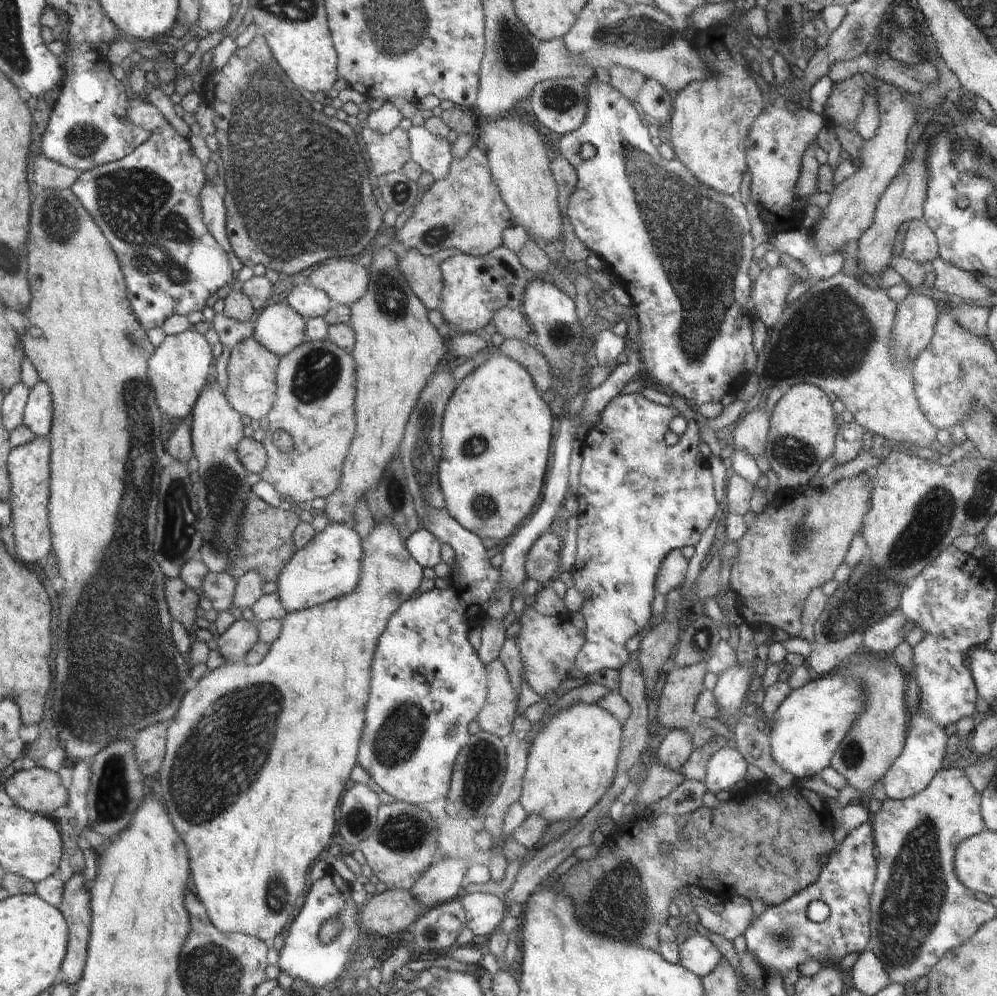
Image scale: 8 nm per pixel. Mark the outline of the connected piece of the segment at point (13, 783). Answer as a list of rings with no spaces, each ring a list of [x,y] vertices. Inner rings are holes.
[[[45,767],[22,769],[5,780],[4,787],[14,804],[43,815],[50,816],[71,801],[71,791],[60,773]]]

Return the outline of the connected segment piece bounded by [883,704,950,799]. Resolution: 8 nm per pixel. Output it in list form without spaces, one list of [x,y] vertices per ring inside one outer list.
[[[918,705],[918,710],[912,714],[911,730],[907,734],[907,746],[896,762],[884,775],[884,792],[891,799],[907,799],[922,792],[931,778],[941,769],[942,760],[947,754],[949,732],[944,730],[925,710]]]

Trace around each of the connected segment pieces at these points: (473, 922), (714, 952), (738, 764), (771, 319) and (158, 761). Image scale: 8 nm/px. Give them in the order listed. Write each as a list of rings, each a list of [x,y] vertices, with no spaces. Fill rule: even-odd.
[[[462,893],[459,897],[465,910],[467,927],[474,936],[490,936],[504,918],[504,902],[490,893]]]
[[[693,931],[679,944],[677,964],[704,978],[722,964],[722,954],[702,931]]]
[[[733,745],[718,749],[705,766],[705,786],[713,794],[729,790],[742,778],[748,776],[748,763],[740,751]]]
[[[767,266],[762,269],[755,282],[752,300],[758,311],[758,318],[770,329],[778,324],[780,314],[784,310],[786,294],[790,286],[799,281],[799,278],[786,266]]]
[[[158,723],[144,729],[136,737],[137,759],[144,774],[162,772],[169,743],[169,723]]]

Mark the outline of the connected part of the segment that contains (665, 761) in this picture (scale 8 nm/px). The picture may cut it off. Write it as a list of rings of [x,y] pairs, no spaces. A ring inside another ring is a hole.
[[[670,729],[657,749],[657,755],[661,764],[666,768],[671,771],[680,771],[694,750],[690,731]]]

